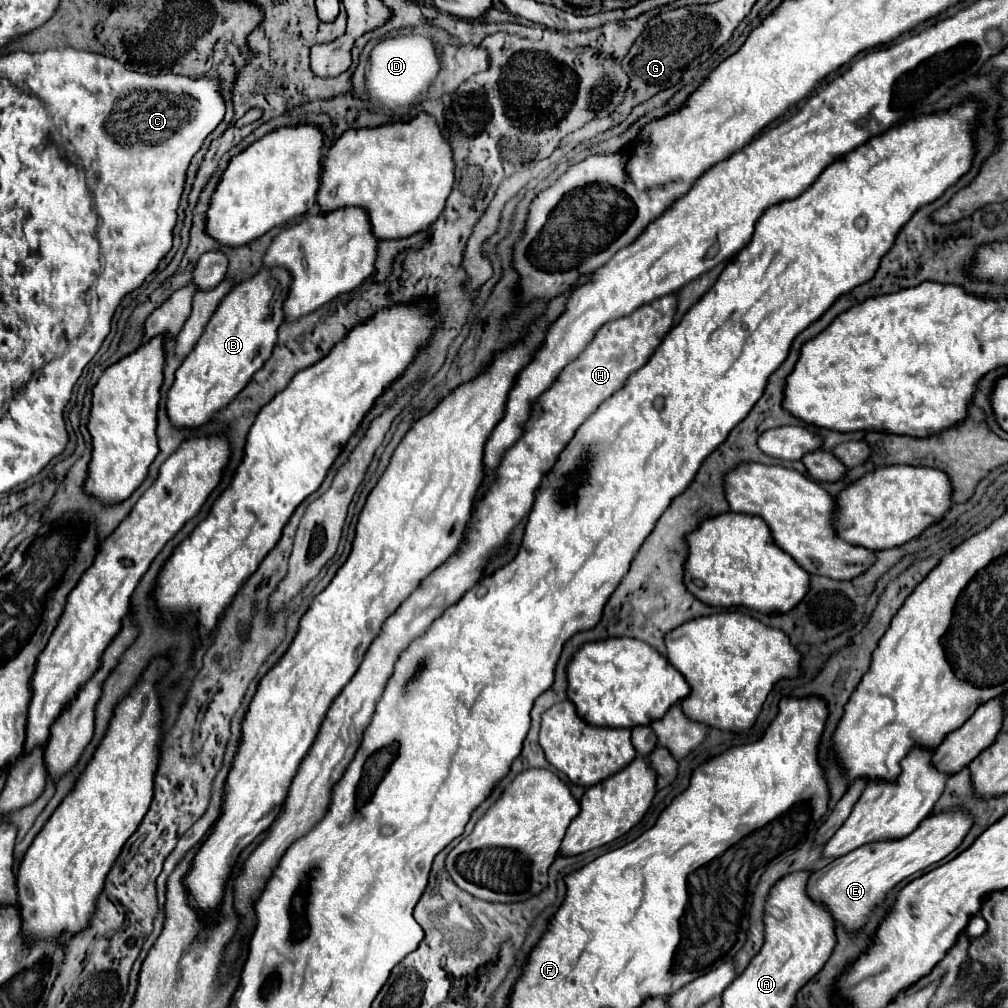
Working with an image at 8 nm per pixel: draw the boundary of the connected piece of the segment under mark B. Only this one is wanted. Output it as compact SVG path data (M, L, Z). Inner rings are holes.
M263 267L255 277L237 283L225 295L201 339L177 369L175 383L167 393L167 417L175 429L195 429L213 421L263 367L275 347L277 329L283 323L281 303L289 281L285 269Z

